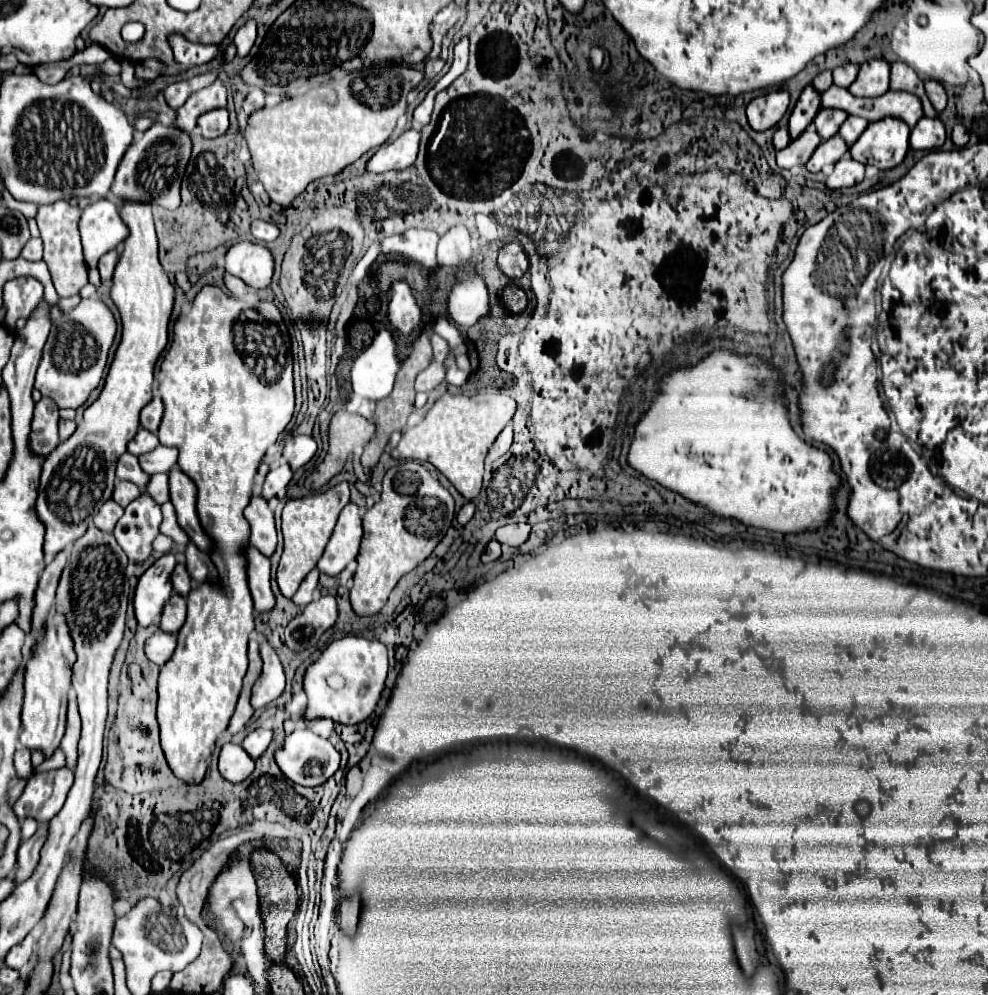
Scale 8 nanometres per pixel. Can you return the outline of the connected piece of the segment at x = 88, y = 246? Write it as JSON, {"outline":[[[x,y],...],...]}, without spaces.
{"outline":[[[99,199],[91,203],[87,209],[83,209],[79,221],[79,233],[85,263],[93,269],[97,267],[97,261],[105,253],[117,249],[127,239],[129,229],[123,223],[117,205],[109,199]]]}

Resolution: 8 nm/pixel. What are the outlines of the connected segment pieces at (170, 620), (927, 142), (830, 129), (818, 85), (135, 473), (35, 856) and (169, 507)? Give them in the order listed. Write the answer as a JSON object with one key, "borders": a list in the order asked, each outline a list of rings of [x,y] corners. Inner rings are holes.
{"borders":[[[[173,593],[167,601],[159,627],[167,633],[177,633],[185,621],[185,597],[179,593]]],[[[921,117],[917,125],[911,129],[909,143],[913,149],[935,149],[945,143],[945,127],[935,117]]],[[[819,109],[815,117],[815,127],[817,127],[819,137],[821,139],[833,137],[845,119],[847,119],[847,113],[843,113],[841,109]]],[[[823,71],[823,73],[819,73],[819,75],[813,79],[813,87],[815,87],[819,93],[827,91],[831,85],[833,85],[833,81],[831,81],[831,71]]],[[[123,453],[123,457],[119,457],[117,477],[135,483],[139,489],[143,489],[143,487],[149,483],[149,479],[151,479],[151,475],[147,475],[147,473],[139,467],[137,457],[131,455],[131,453]]],[[[43,825],[37,829],[37,833],[29,839],[29,841],[23,841],[21,847],[19,847],[19,853],[17,853],[17,863],[19,863],[19,869],[15,873],[15,883],[21,883],[25,881],[33,869],[37,867],[37,861],[39,861],[39,851],[41,847],[45,845],[49,837],[49,827]]],[[[167,501],[161,505],[161,511],[163,511],[163,523],[161,523],[161,533],[171,537],[175,541],[175,545],[187,545],[189,543],[189,537],[187,533],[181,529],[181,525],[177,523],[177,517],[175,517],[175,509],[173,509],[173,503]]]]}

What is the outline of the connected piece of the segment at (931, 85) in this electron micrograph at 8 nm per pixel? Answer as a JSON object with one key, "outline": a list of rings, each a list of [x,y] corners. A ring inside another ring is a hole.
{"outline":[[[925,81],[925,91],[927,91],[927,97],[929,97],[931,105],[935,107],[935,111],[941,113],[947,105],[947,93],[945,93],[943,85],[939,85],[939,81]]]}

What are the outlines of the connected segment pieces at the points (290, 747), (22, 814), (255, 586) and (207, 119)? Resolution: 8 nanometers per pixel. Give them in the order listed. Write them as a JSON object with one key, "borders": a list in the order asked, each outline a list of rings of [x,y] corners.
{"borders":[[[[301,727],[285,737],[285,745],[281,751],[275,753],[275,761],[281,767],[281,771],[285,773],[285,777],[291,779],[293,783],[315,787],[335,775],[335,771],[339,769],[339,763],[341,763],[341,755],[327,739],[315,735],[307,727]]],[[[67,767],[33,775],[21,797],[15,801],[15,813],[19,819],[35,819],[37,823],[49,823],[65,803],[65,797],[73,785],[73,771]]],[[[249,547],[247,553],[243,555],[247,561],[247,585],[249,585],[255,609],[259,613],[269,611],[275,605],[275,597],[269,585],[269,569],[271,569],[269,557],[261,555],[255,547]]],[[[213,109],[213,111],[203,113],[203,117],[199,117],[199,127],[201,127],[203,137],[223,135],[227,131],[227,127],[229,127],[227,109]]]]}

